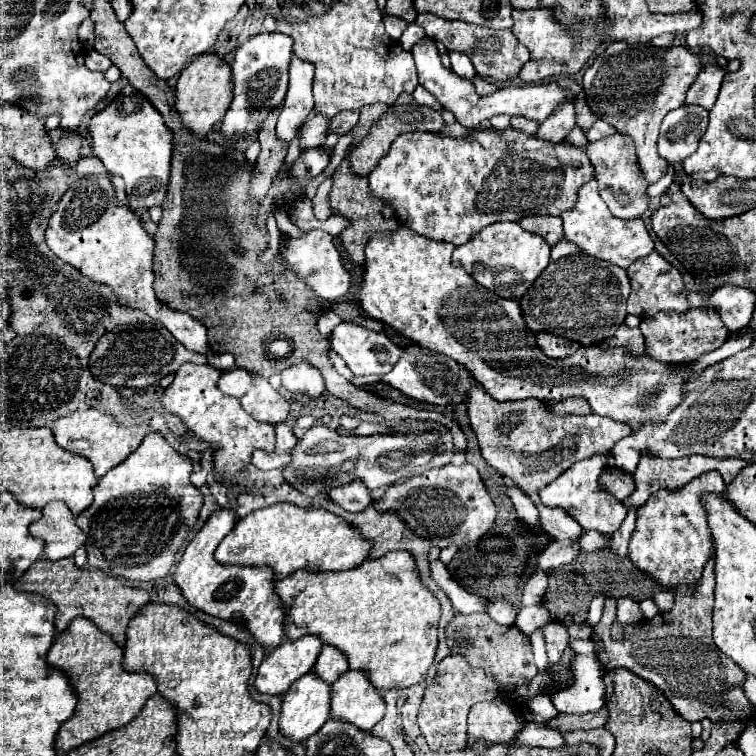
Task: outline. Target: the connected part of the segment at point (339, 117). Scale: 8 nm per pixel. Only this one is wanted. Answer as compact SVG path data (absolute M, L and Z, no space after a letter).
M344 110L344 114L336 114L330 122L330 132L346 134L358 122L358 110Z

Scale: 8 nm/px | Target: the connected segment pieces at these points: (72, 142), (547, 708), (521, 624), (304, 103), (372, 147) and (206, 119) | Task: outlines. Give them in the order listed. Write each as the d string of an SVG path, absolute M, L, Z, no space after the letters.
M56 128L56 130L50 130L50 136L52 136L52 144L56 148L56 154L58 158L70 166L70 168L76 168L78 160L80 160L80 148L82 148L82 134L76 132L76 130L68 130L70 134L64 134L64 130Z
M546 694L532 698L524 710L524 718L532 720L532 722L548 722L556 714L558 714L558 710L556 710L556 706L552 706L550 696L546 696Z
M534 604L534 606L522 608L516 618L516 626L524 634L532 634L538 626L546 626L550 622L552 622L552 616L550 616L548 608L544 608L544 604Z
M294 56L290 62L288 94L286 94L282 112L278 116L278 124L276 124L276 134L286 142L294 138L296 128L304 122L306 114L314 106L312 78L314 78L314 66Z
M400 94L400 98L392 106L388 106L388 110L382 114L382 118L370 128L368 136L364 136L354 146L354 150L350 152L350 168L358 176L368 176L376 168L376 162L380 162L380 158L388 152L388 144L392 144L396 140L396 136L400 136L400 134L404 134L408 130L440 132L442 128L444 128L444 120L442 120L440 112L436 112L436 110L432 110L428 106L418 104L412 94Z
M202 54L194 58L180 74L176 84L176 108L188 130L204 136L218 120L224 118L232 104L232 68L218 54Z

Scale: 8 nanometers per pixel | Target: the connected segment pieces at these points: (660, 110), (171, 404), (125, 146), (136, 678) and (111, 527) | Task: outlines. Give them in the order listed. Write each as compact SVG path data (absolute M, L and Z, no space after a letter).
M610 42L600 46L596 50L596 60L584 72L584 94L592 114L634 140L640 170L648 184L658 182L668 172L668 162L656 152L660 122L666 112L684 104L688 86L692 86L698 72L700 56L686 46L658 50L652 44L628 46L628 42Z
M184 364L176 372L174 382L162 394L162 406L170 412L180 416L186 426L202 440L206 440L214 450L214 466L216 478L232 478L236 476L244 464L250 462L254 450L262 448L266 452L274 450L274 426L268 422L260 422L250 416L238 398L230 398L222 394L216 386L220 380L222 370L210 364Z
M126 84L112 104L88 122L88 132L92 134L92 154L104 162L108 172L124 178L130 208L162 206L170 182L172 130L164 126L152 102Z
M76 616L70 626L56 636L52 648L48 650L48 662L70 676L78 694L74 716L58 730L56 750L70 752L88 740L128 724L138 716L146 700L156 694L154 676L148 672L126 672L122 668L122 656L124 650L114 642L114 638L92 626L84 616Z
M150 432L134 454L98 480L94 488L94 502L76 516L76 524L86 534L84 546L88 550L90 566L128 580L164 578L170 572L176 552L184 544L188 532L198 522L198 512L204 504L204 494L190 482L190 474L192 460L176 452L160 432Z

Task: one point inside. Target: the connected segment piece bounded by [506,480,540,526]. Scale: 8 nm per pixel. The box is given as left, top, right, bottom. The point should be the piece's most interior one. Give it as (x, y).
(527, 511)

